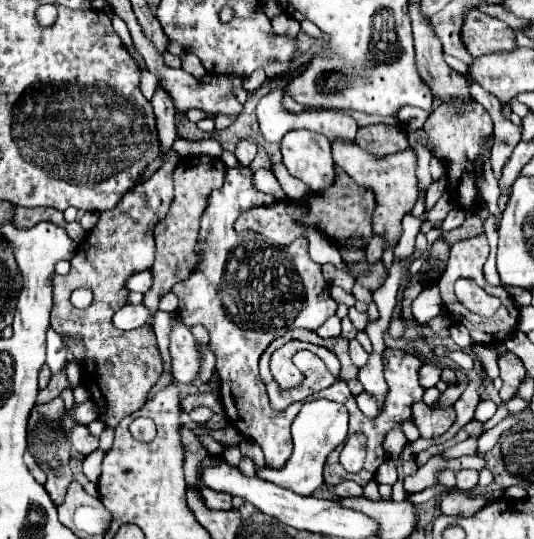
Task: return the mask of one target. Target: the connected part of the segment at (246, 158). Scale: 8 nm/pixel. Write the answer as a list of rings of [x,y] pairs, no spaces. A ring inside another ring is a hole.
[[[241,141],[241,143],[237,145],[237,149],[235,149],[235,155],[237,155],[237,159],[239,159],[243,165],[249,165],[249,163],[253,161],[255,153],[257,153],[257,145],[251,143],[251,141]]]

